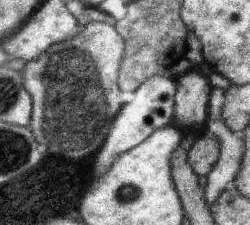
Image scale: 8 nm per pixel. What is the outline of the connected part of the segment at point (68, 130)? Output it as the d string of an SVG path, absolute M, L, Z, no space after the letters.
M88 23L86 27L79 26L76 31L78 31L78 33L76 33L70 41L54 43L54 47L48 47L46 53L40 55L38 59L26 62L26 65L21 72L23 75L24 89L28 91L32 99L32 115L31 122L29 124L32 126L31 131L36 141L49 153L54 153L56 155L64 154L65 158L68 158L68 155L70 155L70 159L76 159L76 161L78 161L78 159L84 159L84 157L88 160L92 158L97 149L102 145L102 143L104 143L104 139L106 139L106 135L108 135L108 131L110 131L110 127L112 127L112 122L116 115L118 115L120 108L123 106L120 104L119 98L121 91L118 89L118 69L120 69L120 63L122 62L122 57L124 57L124 50L126 47L124 45L124 41L122 41L123 37L118 35L118 33L116 33L116 29L114 29L112 25L108 25L108 23Z

